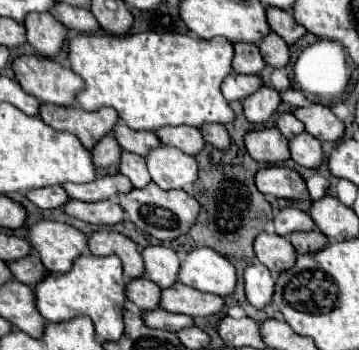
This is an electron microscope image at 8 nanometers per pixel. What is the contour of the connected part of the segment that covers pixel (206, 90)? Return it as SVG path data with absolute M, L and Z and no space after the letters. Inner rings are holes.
M136 33L126 37L108 35L80 35L70 39L70 65L86 81L86 89L76 97L78 105L86 111L98 111L102 107L114 107L120 121L130 129L158 131L168 125L192 125L202 127L204 123L232 123L236 119L232 107L224 99L220 87L222 81L232 73L234 45L228 39L196 39L180 33Z

